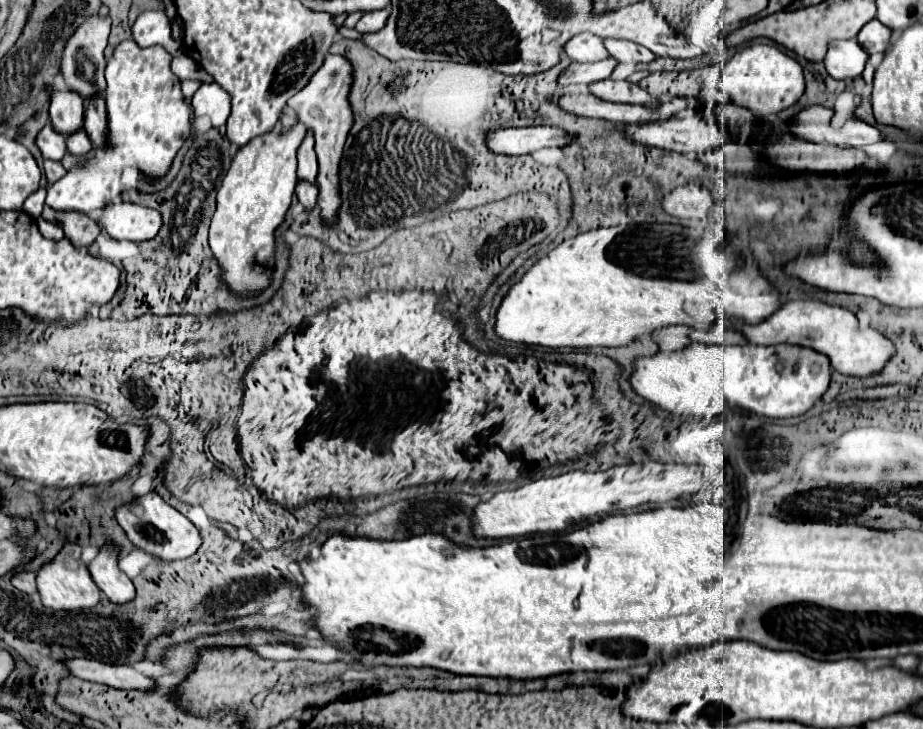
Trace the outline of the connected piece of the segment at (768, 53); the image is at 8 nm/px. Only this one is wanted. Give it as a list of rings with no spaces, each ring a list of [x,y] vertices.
[[[752,44],[742,50],[738,50],[722,68],[720,78],[720,90],[730,96],[730,100],[736,106],[748,108],[756,112],[758,116],[776,114],[792,104],[798,102],[798,98],[804,92],[804,76],[802,66],[786,56],[782,50],[770,44]]]

